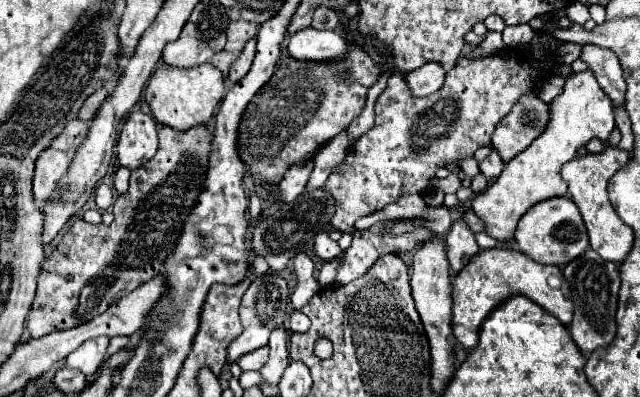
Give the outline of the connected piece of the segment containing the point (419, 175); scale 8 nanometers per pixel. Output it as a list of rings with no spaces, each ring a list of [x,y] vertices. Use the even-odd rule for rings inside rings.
[[[514,54],[476,60],[460,58],[446,74],[444,86],[422,98],[408,92],[404,74],[394,72],[376,100],[374,126],[352,144],[348,156],[332,170],[322,186],[322,190],[332,194],[336,204],[330,224],[340,232],[352,232],[352,224],[358,218],[382,210],[402,194],[424,192],[434,172],[442,168],[446,160],[460,162],[472,156],[480,146],[490,146],[496,124],[522,94],[534,92],[536,88],[538,82],[528,66],[520,64]]]

